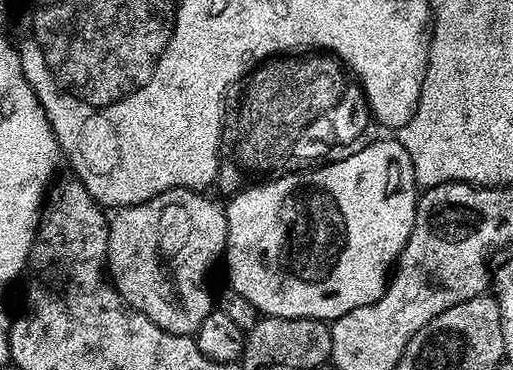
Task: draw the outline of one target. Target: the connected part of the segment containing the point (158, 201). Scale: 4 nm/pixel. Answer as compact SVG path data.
M174 193L169 197L166 195L157 195L143 203L137 203L131 207L121 208L117 212L118 215L109 220L110 232L108 233L108 249L106 250L106 270L108 278L114 287L120 293L120 297L127 303L129 307L135 307L138 311L143 311L145 315L156 325L160 325L160 329L164 329L173 335L189 335L193 336L199 326L211 311L216 307L215 292L210 292L210 270L214 267L214 262L223 258L226 250L226 238L228 237L228 225L226 224L226 213L221 206L217 207L212 200L206 199L202 193Z

